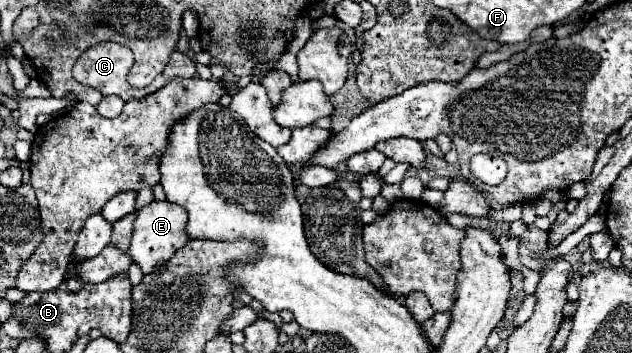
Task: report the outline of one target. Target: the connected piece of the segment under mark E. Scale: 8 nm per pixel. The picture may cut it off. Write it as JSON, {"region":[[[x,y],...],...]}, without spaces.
{"region":[[[152,200],[150,204],[142,206],[136,212],[136,222],[134,222],[134,234],[132,234],[132,244],[128,254],[132,256],[134,262],[140,264],[144,274],[150,274],[158,270],[162,264],[168,262],[168,258],[178,250],[178,246],[184,246],[190,238],[186,238],[184,226],[186,226],[186,210],[178,204],[172,204],[168,200],[156,202]]]}

